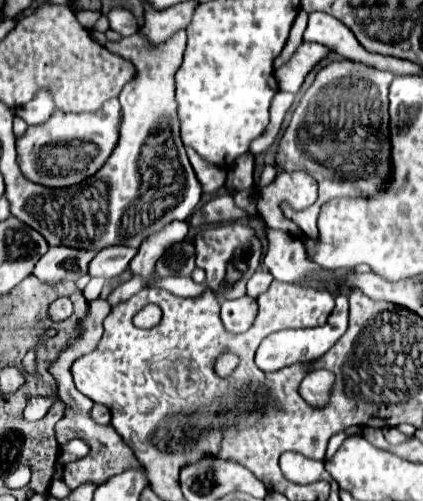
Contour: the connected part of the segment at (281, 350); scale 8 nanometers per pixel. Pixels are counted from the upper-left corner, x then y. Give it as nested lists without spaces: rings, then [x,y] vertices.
[[[336,297],[336,307],[330,313],[330,319],[314,329],[290,329],[290,331],[278,331],[270,337],[266,337],[260,344],[256,355],[255,363],[264,372],[273,372],[282,369],[292,363],[302,363],[302,361],[314,361],[320,355],[324,355],[346,331],[348,327],[348,297]]]

